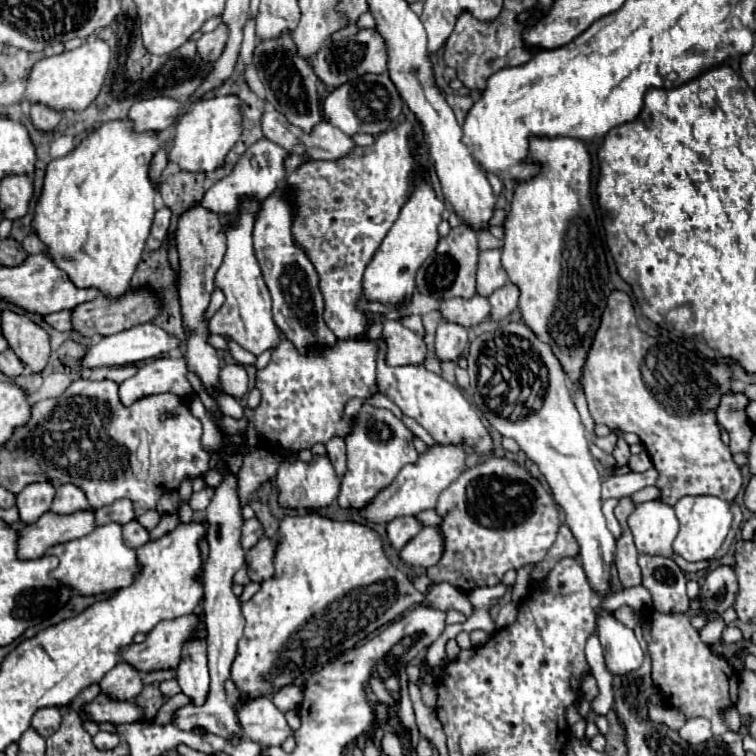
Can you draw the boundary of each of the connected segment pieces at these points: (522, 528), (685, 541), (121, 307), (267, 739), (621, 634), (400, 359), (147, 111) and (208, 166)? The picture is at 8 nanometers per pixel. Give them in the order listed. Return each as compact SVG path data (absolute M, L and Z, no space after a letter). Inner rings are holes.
M491 456L479 466L465 470L439 496L435 510L443 518L443 522L437 526L443 534L443 556L435 566L427 568L427 576L433 584L449 582L463 592L471 592L479 586L495 586L503 580L507 570L521 568L529 562L541 562L547 556L547 550L553 546L561 524L547 486L527 468L515 464L513 460L497 456Z
M685 496L675 504L675 514L679 520L679 534L673 542L675 554L689 562L715 558L731 528L733 516L729 504L717 496Z
M137 290L137 292L127 292L125 296L113 300L103 294L91 302L83 302L83 306L75 306L71 312L71 324L73 330L77 330L81 336L91 338L95 334L99 336L111 336L121 330L127 330L135 324L145 324L151 322L157 314L161 312L161 304L157 302L157 296L151 290Z
M267 696L243 704L237 712L237 718L243 738L251 738L261 746L281 746L293 734L283 712L277 710Z
M601 612L597 618L597 634L605 652L611 674L627 674L643 664L641 644L631 628L625 628L611 612Z
M383 320L381 340L385 342L385 362L389 366L407 366L423 364L427 348L423 336L411 332L397 320Z
M151 98L151 100L139 100L131 106L127 118L133 122L135 132L163 132L167 130L179 114L181 104L171 98Z
M237 96L203 98L191 106L191 110L179 120L173 138L173 148L169 150L169 160L185 172L211 172L219 168L239 140L241 134L241 100Z

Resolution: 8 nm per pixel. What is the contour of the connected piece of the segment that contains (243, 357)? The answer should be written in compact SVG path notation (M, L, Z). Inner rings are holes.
M225 338L227 344L229 344L229 350L233 354L233 358L239 362L239 364L255 364L255 356L249 354L247 350L243 350L237 342L231 342L231 338Z

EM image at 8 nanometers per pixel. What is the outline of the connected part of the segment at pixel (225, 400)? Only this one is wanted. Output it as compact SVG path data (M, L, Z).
M215 394L215 398L217 398L217 404L219 404L223 414L233 416L233 418L243 416L243 406L239 402L235 402L235 398L231 398L229 394Z

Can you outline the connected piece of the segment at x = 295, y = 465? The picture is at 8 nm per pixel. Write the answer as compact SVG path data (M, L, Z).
M315 456L311 464L307 462L283 462L277 474L279 506L291 510L321 510L329 506L339 494L339 478L327 456Z

